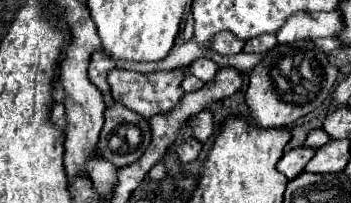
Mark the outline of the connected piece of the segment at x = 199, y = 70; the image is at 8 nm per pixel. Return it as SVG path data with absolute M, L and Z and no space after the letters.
M194 59L194 61L188 65L188 69L190 69L190 73L196 75L198 79L210 81L210 79L216 75L218 65L216 65L212 59Z

